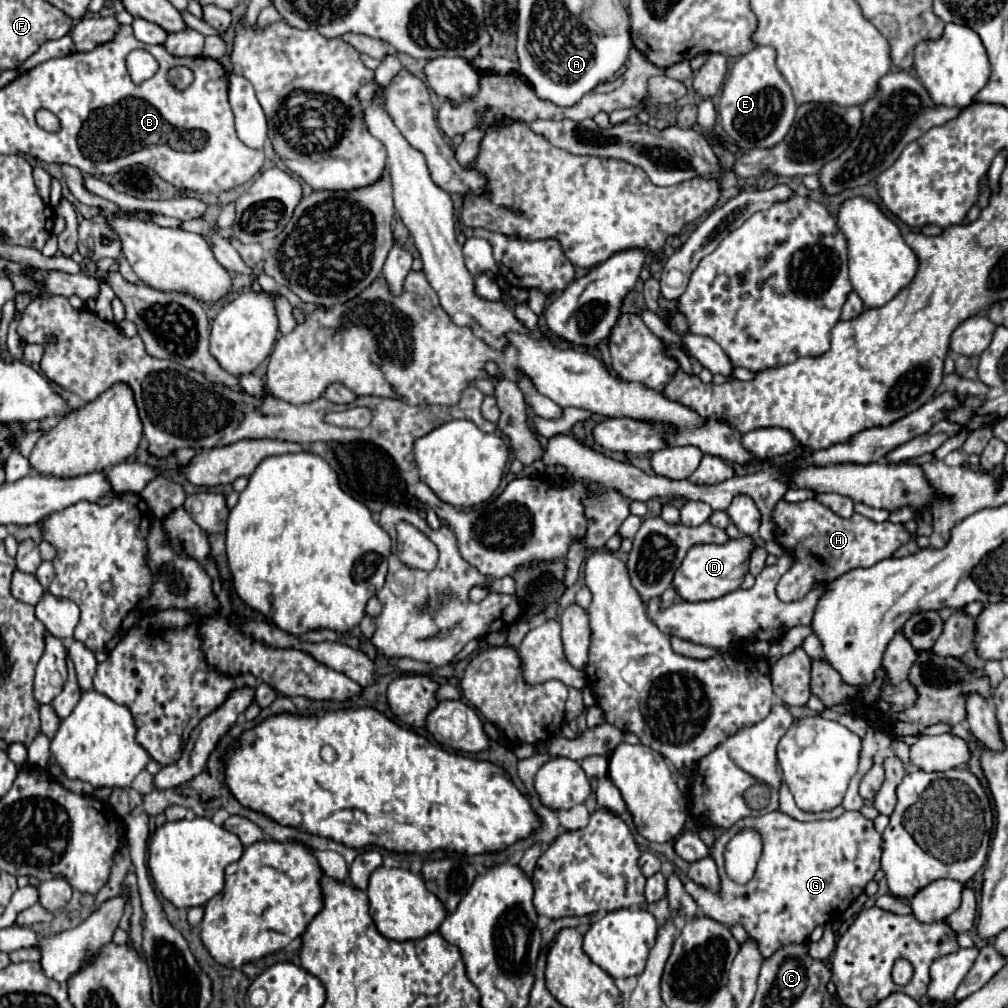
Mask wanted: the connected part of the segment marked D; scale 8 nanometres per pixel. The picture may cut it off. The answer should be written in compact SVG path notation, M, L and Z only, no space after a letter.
M741 536L739 540L729 540L727 544L701 544L691 546L683 564L679 566L673 586L679 600L685 602L703 602L703 600L715 600L729 592L735 592L745 574L749 572L749 552L753 548L753 538Z

